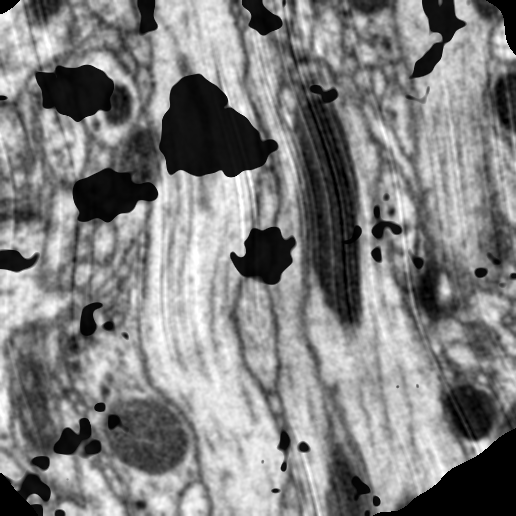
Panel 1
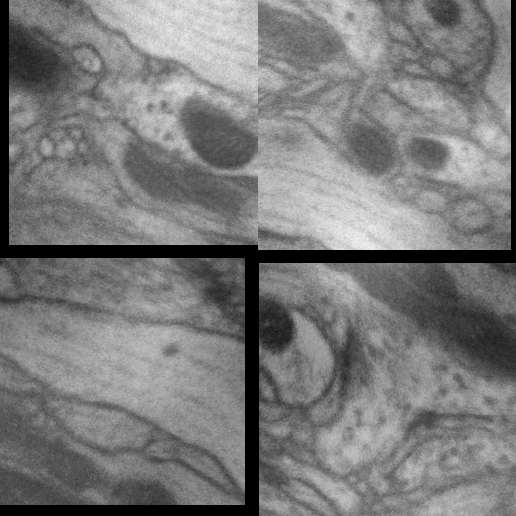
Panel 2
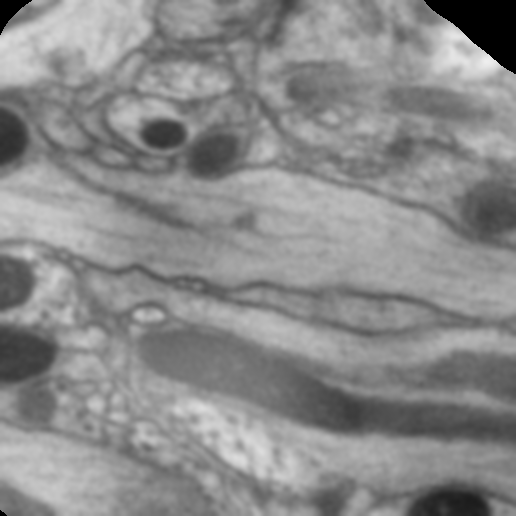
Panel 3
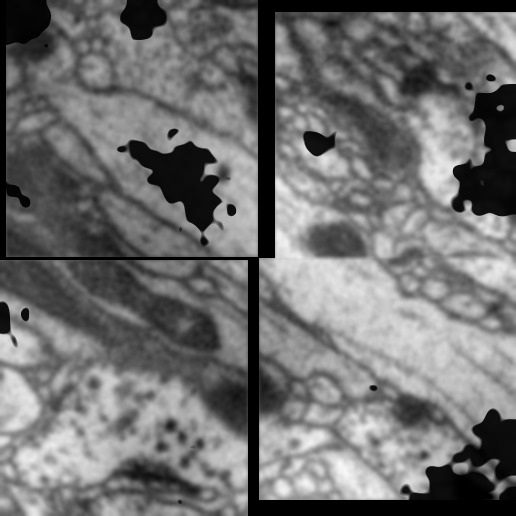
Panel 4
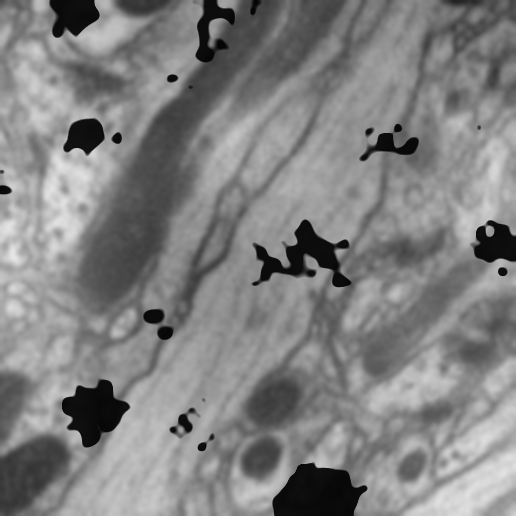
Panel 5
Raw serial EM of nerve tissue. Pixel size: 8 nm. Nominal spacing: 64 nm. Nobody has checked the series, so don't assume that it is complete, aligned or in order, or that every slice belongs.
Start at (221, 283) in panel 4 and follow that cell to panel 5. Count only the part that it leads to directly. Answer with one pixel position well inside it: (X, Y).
(215, 245)

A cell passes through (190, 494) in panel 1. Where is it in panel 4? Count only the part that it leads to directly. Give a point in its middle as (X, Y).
(95, 70)

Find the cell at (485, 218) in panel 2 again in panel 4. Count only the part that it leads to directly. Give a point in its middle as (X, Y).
(466, 305)

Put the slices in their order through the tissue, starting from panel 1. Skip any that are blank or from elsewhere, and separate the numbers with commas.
1, 3, 5, 2, 4

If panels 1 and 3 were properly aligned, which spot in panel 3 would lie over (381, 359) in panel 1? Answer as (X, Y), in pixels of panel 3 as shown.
(393, 440)

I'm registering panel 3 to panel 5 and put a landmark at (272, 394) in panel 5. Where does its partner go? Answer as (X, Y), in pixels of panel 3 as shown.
(214, 163)

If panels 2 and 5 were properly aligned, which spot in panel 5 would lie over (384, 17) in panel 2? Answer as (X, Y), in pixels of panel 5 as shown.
(407, 414)

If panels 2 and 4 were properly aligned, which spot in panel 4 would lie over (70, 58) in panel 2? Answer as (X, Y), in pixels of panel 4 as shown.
(304, 388)

